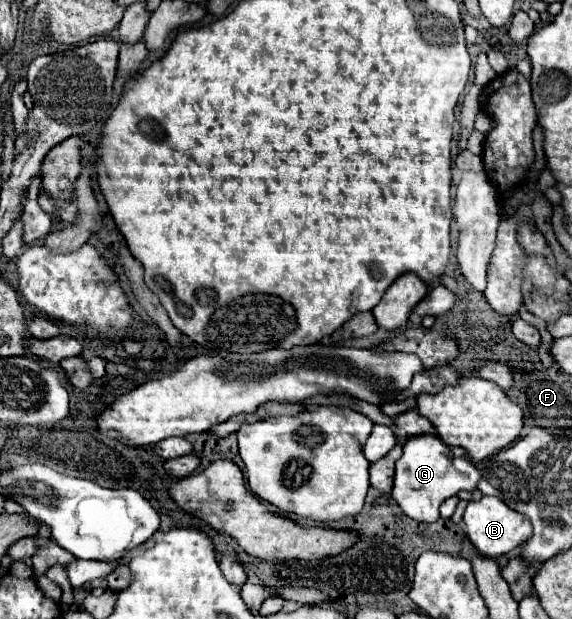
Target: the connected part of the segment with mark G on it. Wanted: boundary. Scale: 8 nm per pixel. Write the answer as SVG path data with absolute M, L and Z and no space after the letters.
M429 433L429 435L409 437L409 441L403 445L403 455L395 471L395 483L391 495L405 515L409 515L415 521L433 523L441 517L439 507L447 497L457 495L459 491L473 493L477 491L479 481L481 481L481 473L469 459L453 457L449 447L437 435Z

